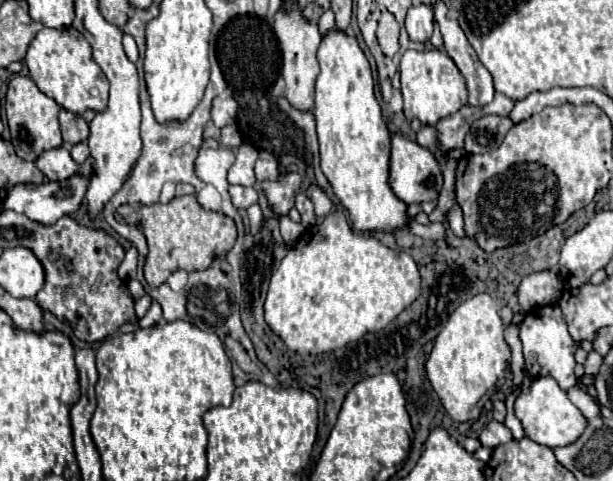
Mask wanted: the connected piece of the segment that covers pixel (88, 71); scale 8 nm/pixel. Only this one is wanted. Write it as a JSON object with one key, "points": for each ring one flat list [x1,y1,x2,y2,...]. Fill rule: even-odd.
{"points":[[44,27,30,43,24,63,28,65,30,77,38,85,38,89,52,97,62,109,82,115,86,109,100,113,104,111,104,107,108,107,108,79,92,59,92,47,88,47,84,35,80,35,80,31,76,31,74,27]]}

